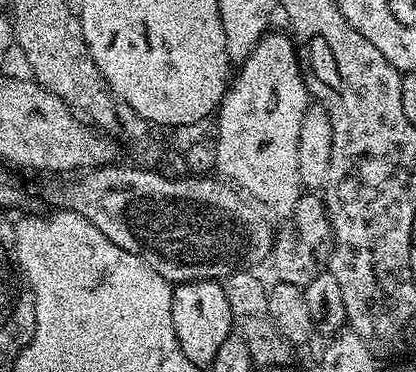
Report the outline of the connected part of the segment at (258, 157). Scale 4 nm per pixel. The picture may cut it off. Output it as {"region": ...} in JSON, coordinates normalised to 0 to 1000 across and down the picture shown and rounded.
{"region":[[[656,86],[630,99],[570,185],[572,207],[550,218],[543,255],[519,293],[524,366],[514,390],[522,460],[603,540],[623,538],[671,586],[685,586],[731,522],[714,403],[721,328],[731,328],[750,261],[736,242],[736,210],[704,105]]]}

